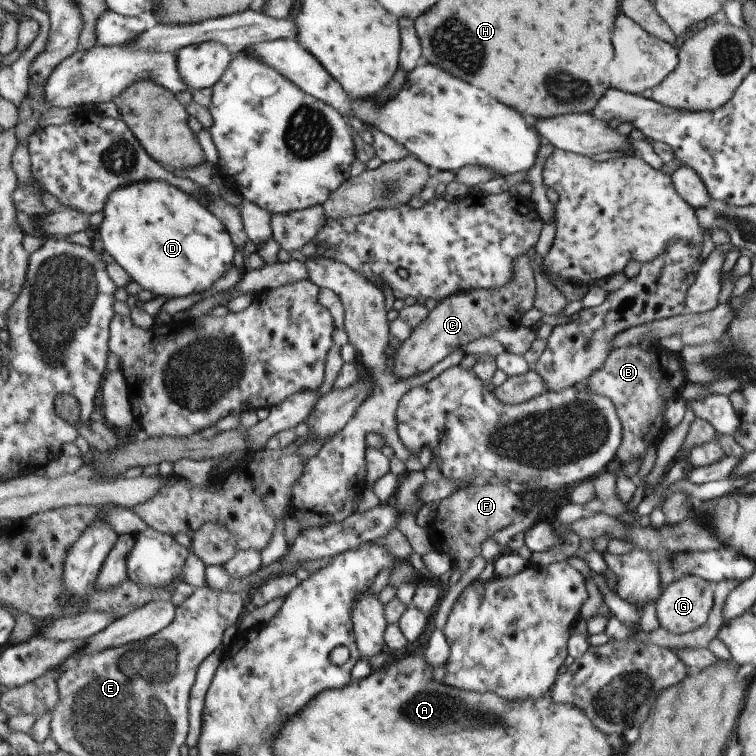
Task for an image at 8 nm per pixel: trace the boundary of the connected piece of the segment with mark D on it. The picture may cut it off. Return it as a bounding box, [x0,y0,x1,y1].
[98,180,236,300]

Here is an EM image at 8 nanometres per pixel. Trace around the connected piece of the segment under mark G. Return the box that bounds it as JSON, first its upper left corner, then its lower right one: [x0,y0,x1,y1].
[656,575,713,634]

